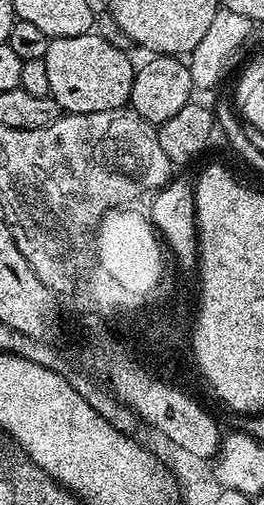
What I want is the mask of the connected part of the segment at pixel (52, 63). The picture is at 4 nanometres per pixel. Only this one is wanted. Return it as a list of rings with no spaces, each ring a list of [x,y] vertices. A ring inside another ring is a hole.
[[[96,32],[83,36],[49,39],[44,60],[47,81],[51,83],[49,97],[61,105],[67,114],[90,114],[120,110],[131,96],[135,62],[130,55],[103,40]]]

